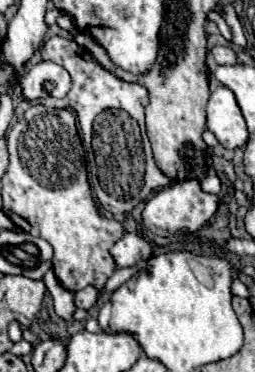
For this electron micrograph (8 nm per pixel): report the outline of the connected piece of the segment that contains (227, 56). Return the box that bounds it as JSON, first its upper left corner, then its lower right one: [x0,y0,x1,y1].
[211,46,237,64]

